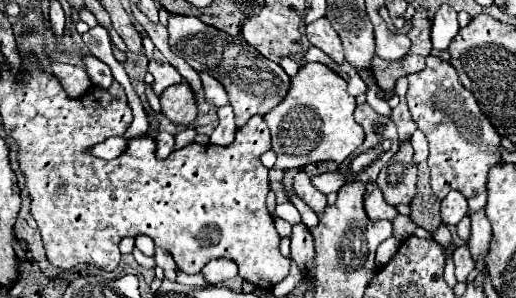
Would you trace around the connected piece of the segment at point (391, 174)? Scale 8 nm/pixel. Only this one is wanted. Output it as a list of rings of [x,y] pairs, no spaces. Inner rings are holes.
[[[405,143],[387,161],[377,177],[377,185],[389,205],[407,205],[415,195],[417,165],[413,163],[413,147]]]

